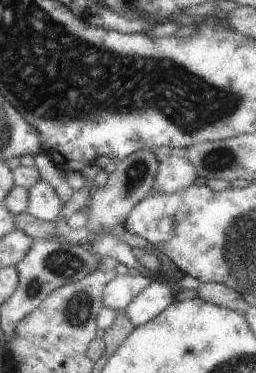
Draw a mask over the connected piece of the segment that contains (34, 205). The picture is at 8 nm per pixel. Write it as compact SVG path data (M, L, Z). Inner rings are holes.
M39 179L29 188L26 212L44 221L53 221L58 216L64 202L58 197L55 189L43 179Z

